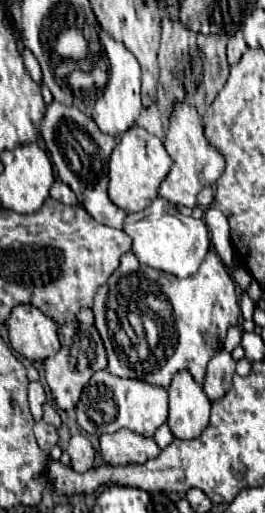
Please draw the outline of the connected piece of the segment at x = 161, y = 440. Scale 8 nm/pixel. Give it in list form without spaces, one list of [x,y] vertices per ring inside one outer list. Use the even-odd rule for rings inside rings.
[[[167,424],[159,426],[159,428],[157,428],[157,432],[155,432],[155,436],[153,436],[153,440],[159,444],[159,448],[169,446],[169,444],[171,444],[171,440],[173,440],[173,434],[171,434],[169,426],[167,426]]]

